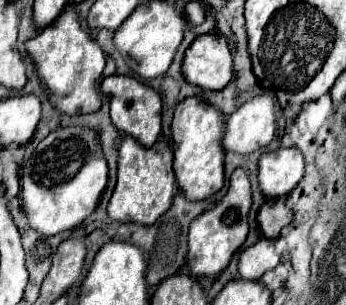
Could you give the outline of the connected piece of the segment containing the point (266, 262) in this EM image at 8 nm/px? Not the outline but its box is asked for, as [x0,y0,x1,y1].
[238,238,280,280]

